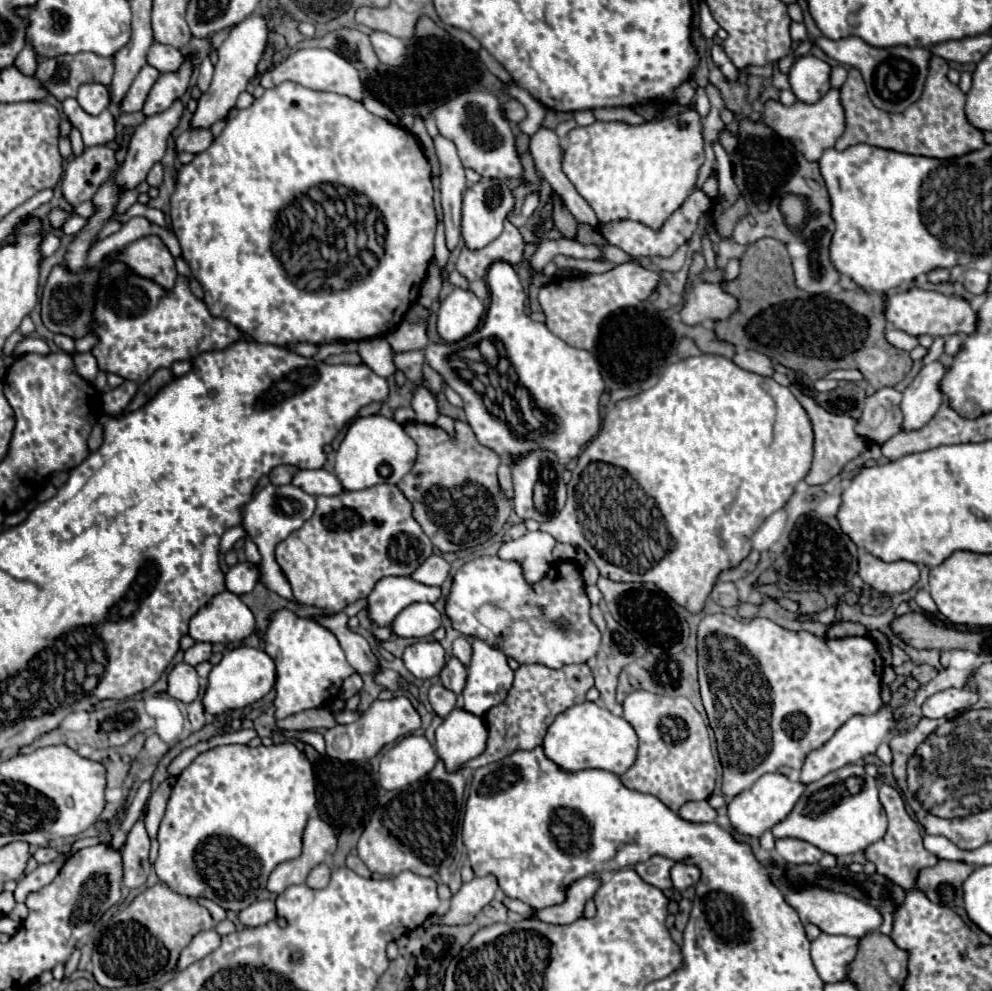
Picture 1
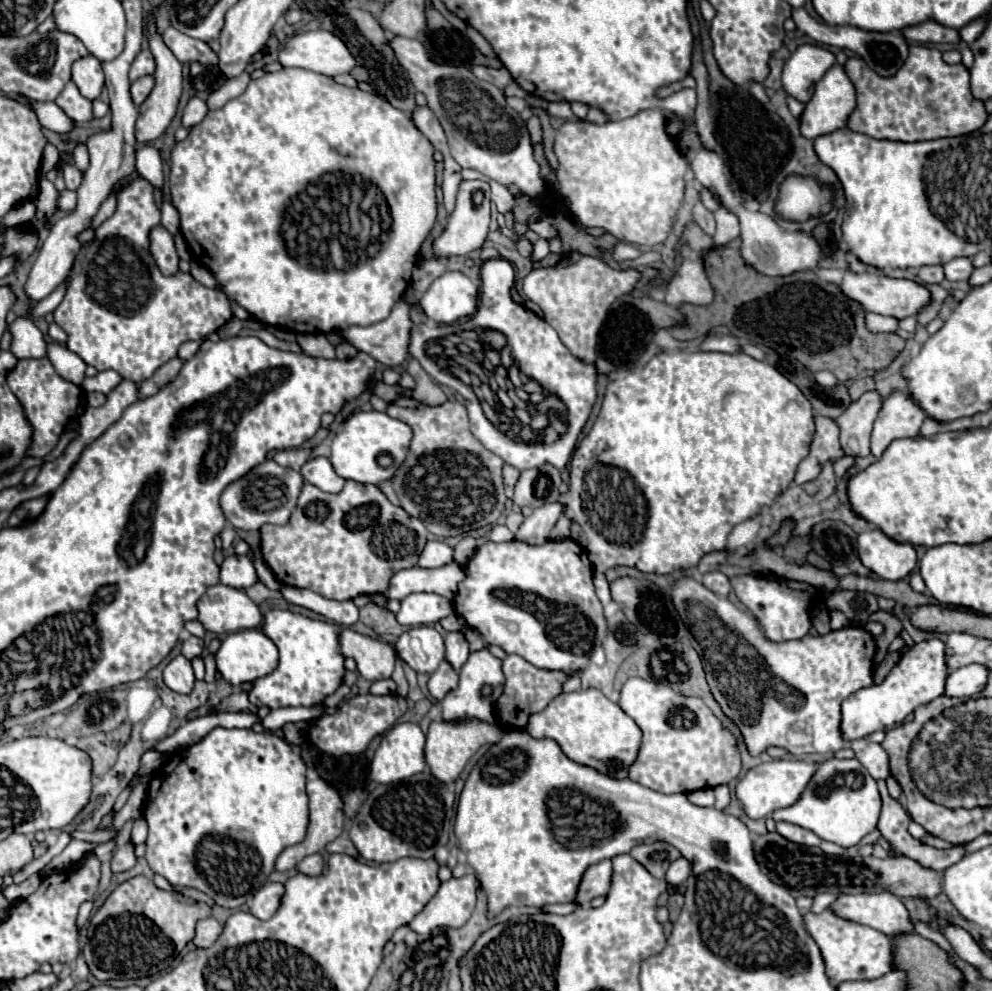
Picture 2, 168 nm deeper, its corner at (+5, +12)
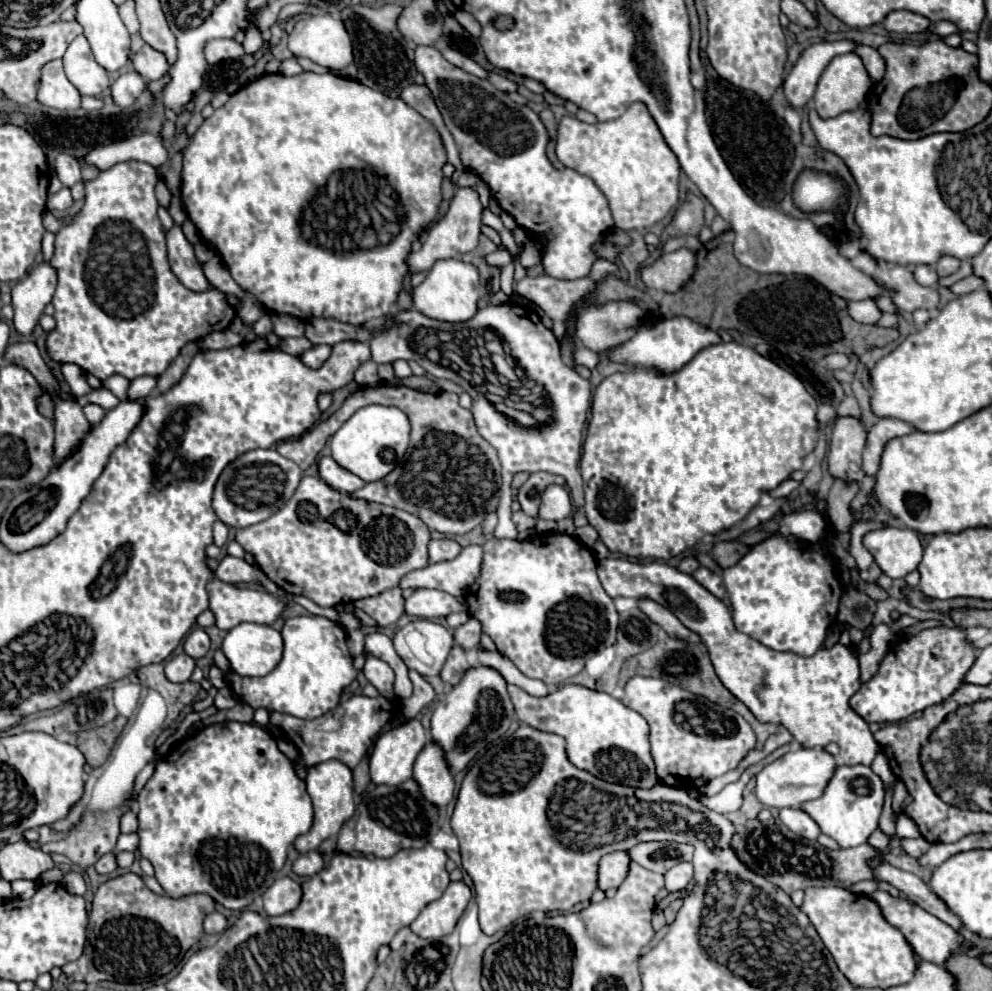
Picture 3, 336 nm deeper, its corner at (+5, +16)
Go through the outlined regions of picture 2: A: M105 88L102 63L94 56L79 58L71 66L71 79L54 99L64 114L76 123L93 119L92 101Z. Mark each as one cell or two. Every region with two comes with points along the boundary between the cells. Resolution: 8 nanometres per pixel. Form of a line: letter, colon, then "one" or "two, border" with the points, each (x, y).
A: two, border (71, 78), (77, 89), (91, 101)

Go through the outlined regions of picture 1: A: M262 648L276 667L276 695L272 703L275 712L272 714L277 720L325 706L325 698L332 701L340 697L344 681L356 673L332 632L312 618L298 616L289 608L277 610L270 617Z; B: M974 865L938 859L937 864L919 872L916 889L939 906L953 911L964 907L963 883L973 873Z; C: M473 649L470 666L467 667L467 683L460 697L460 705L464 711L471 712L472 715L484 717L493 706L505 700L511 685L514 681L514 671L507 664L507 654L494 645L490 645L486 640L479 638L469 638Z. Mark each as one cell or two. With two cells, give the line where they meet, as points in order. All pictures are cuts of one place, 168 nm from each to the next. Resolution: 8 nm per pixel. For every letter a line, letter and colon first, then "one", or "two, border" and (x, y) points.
A: one
B: one
C: one

